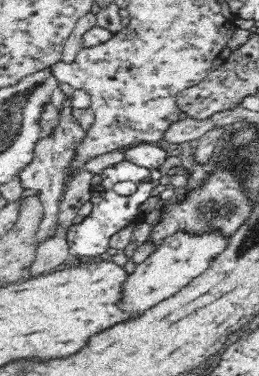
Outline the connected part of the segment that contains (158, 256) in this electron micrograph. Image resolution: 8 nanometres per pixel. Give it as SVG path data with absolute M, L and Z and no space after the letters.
M184 230L174 232L174 237L162 240L161 246L138 264L126 278L126 282L122 284L122 298L118 309L126 315L140 316L162 300L174 296L174 293L193 282L194 278L200 277L209 268L211 260L228 248L228 242L229 238L224 237L219 230L202 234L186 234Z

